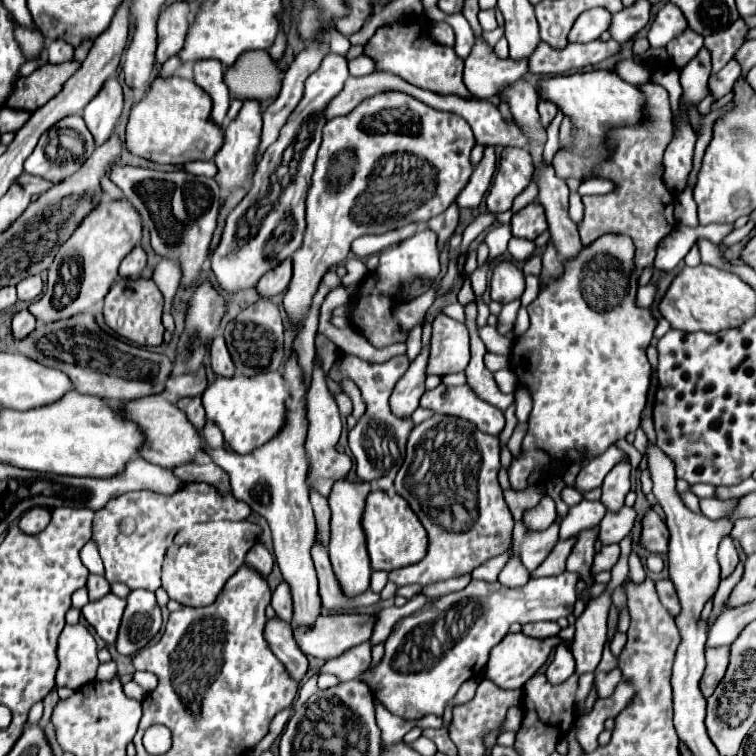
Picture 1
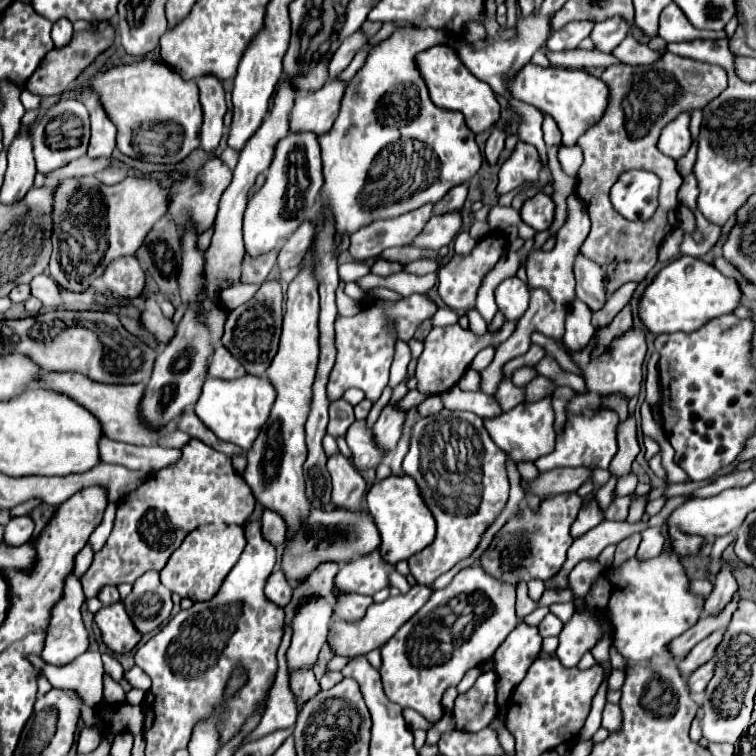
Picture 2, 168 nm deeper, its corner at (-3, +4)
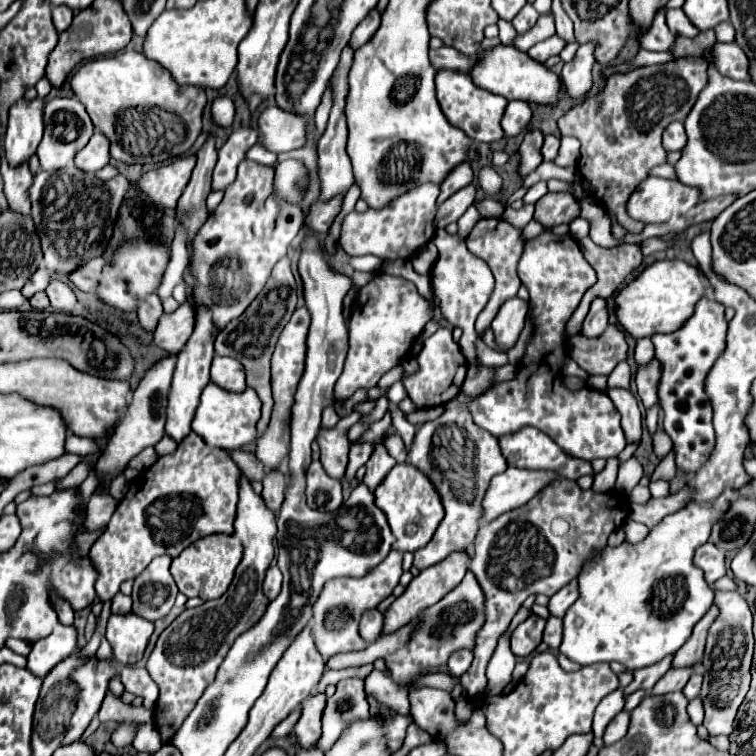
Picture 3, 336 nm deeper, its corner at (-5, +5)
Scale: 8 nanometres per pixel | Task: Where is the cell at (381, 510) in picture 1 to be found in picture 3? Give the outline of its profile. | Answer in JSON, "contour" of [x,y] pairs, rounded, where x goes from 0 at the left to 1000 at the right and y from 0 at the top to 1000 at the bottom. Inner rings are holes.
{"contour":[[[542,612],[521,615],[495,655],[497,655],[497,668],[511,679],[513,694],[524,710],[519,721],[521,726],[534,731],[566,721],[579,692],[587,684],[587,671],[582,655],[577,652],[577,644],[571,642],[571,636],[566,636],[566,631],[556,620],[550,620]]]}

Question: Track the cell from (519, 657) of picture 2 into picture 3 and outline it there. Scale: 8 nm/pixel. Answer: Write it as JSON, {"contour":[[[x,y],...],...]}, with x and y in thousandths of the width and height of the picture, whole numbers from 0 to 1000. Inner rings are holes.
{"contour":[[[706,811],[698,819],[693,819],[677,835],[677,843],[675,843],[677,864],[685,869],[698,869],[709,858],[709,853],[717,848],[720,829],[722,829],[722,819],[706,813]]]}

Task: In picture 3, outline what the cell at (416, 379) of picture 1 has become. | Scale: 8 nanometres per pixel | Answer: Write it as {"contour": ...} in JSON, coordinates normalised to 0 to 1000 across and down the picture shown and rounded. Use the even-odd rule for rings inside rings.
{"contour":[[[500,589],[500,594],[495,594],[492,604],[484,612],[484,628],[481,628],[481,639],[484,644],[495,652],[495,647],[508,636],[508,631],[513,628],[513,623],[524,615],[524,610],[513,602],[508,589]]]}

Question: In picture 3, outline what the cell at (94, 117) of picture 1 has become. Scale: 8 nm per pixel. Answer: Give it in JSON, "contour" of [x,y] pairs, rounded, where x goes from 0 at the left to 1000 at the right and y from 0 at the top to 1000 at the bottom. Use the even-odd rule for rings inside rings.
{"contour":[[[127,173],[122,179],[122,184],[116,187],[116,192],[98,208],[101,221],[114,229],[127,229],[130,224],[143,218],[143,213],[146,213],[143,194],[146,194],[146,189],[140,187],[140,181],[135,181],[135,176]]]}

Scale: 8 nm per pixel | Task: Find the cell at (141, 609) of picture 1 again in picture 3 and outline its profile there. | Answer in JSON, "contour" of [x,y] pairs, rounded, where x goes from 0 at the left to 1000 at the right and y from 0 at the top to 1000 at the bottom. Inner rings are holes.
{"contour":[[[209,734],[198,747],[177,766],[175,776],[175,808],[196,821],[206,821],[230,800],[235,776],[225,761],[228,739],[222,734]]]}

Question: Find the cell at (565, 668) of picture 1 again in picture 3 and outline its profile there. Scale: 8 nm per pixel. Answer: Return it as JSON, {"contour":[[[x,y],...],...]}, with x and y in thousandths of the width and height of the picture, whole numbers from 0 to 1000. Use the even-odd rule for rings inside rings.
{"contour":[[[976,649],[958,652],[939,671],[913,665],[899,676],[881,681],[868,697],[860,700],[860,705],[847,718],[825,716],[817,724],[799,724],[796,729],[786,731],[778,742],[772,742],[767,758],[762,761],[765,792],[743,816],[746,845],[741,861],[767,880],[817,874],[836,888],[860,882],[876,874],[881,866],[894,864],[915,840],[918,827],[942,803],[944,792],[942,779],[934,769],[929,769],[929,755],[915,745],[918,729],[937,716],[944,689],[955,684],[960,668],[966,668],[971,655],[976,657]]]}

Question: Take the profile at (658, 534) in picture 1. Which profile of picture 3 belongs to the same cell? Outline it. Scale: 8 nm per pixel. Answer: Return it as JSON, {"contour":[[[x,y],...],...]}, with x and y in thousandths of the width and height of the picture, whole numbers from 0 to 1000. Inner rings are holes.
{"contour":[[[931,718],[921,734],[918,734],[918,747],[931,755],[931,766],[937,774],[950,769],[952,763],[960,761],[960,747],[958,747],[958,729],[952,729],[944,718]]]}

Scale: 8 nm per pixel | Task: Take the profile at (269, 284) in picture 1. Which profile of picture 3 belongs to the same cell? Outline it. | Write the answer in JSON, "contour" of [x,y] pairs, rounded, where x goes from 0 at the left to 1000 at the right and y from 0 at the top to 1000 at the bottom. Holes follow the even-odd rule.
{"contour":[[[444,258],[437,266],[418,266],[410,274],[410,287],[405,287],[407,303],[413,303],[415,308],[434,308],[439,292],[452,276],[452,263],[455,258]]]}

